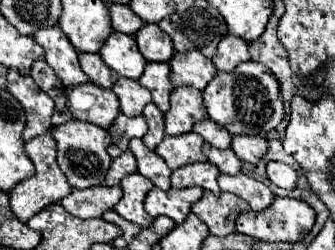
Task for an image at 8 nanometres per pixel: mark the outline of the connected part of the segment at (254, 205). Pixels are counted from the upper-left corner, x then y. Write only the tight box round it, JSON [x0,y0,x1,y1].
[217,172,275,210]

